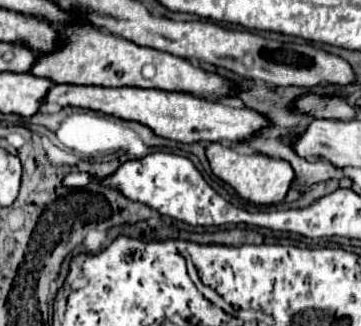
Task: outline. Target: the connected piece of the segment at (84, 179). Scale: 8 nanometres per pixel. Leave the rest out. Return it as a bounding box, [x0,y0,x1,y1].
[62,172,94,188]

